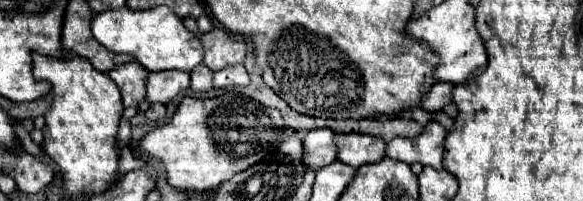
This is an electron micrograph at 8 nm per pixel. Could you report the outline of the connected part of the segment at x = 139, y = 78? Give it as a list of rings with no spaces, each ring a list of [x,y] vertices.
[[[136,60],[108,72],[108,76],[116,82],[116,86],[122,92],[126,120],[130,120],[138,114],[138,106],[146,98],[146,78],[148,78],[148,74],[150,72],[144,72],[144,68],[140,68],[136,64]]]

